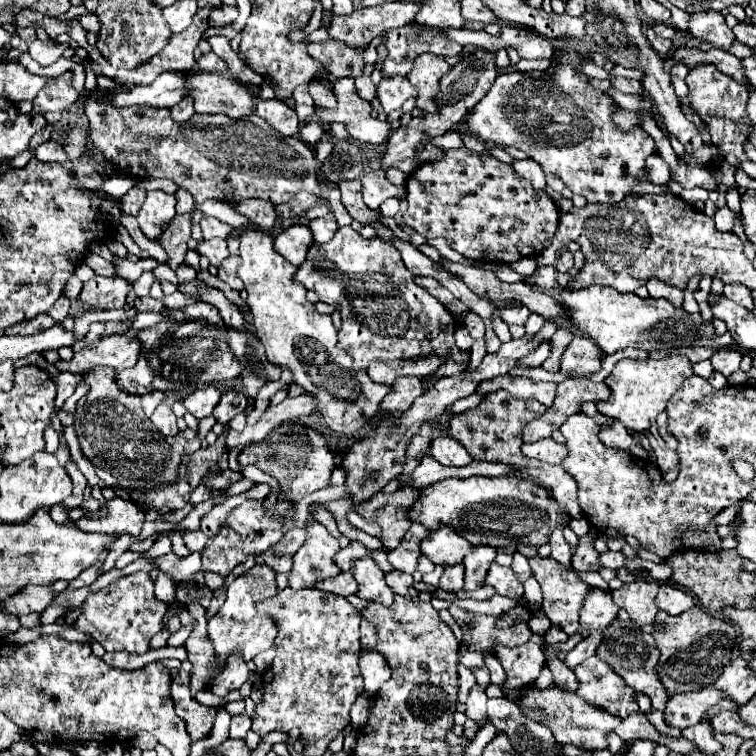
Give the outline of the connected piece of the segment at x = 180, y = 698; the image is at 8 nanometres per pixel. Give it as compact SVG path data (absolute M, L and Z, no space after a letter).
M182 662L180 672L174 676L178 680L172 682L172 700L176 706L176 714L186 722L186 730L192 740L202 740L208 730L212 730L216 708L202 706L190 696L188 690L188 676L190 676L190 662Z

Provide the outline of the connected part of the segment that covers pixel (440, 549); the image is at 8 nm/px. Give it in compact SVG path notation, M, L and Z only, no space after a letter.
M440 526L430 532L430 540L422 542L422 552L438 566L454 566L462 564L464 556L472 550L472 544L466 542L456 530L450 526Z

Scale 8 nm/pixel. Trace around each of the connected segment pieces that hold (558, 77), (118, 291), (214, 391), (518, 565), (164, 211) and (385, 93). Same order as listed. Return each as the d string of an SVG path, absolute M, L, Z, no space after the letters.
M570 46L568 50L556 52L554 64L544 72L500 74L486 98L482 98L472 110L466 128L486 142L520 148L532 160L536 160L546 174L558 174L574 194L582 194L588 202L614 204L620 202L626 194L674 195L666 186L648 186L646 182L636 180L636 176L644 172L644 158L648 158L656 148L654 140L640 126L632 128L630 132L622 132L612 122L610 114L616 110L612 98L608 98L602 90L594 90L586 82L586 76L574 74L574 68L584 60L588 60L584 58L584 52L578 46Z
M94 276L90 282L84 284L80 292L80 300L96 310L110 310L110 308L122 308L126 304L126 292L128 292L128 280L114 276Z
M208 386L208 388L196 390L196 392L192 392L190 396L186 396L186 398L184 398L184 406L186 406L186 410L188 410L194 418L202 420L202 418L206 418L206 416L212 414L212 410L214 410L214 406L218 404L220 396L222 396L222 392L220 392L216 386Z
M518 552L514 554L512 570L514 570L514 574L516 574L516 578L518 578L520 582L524 582L526 578L530 578L530 576L532 576L530 566L528 566L528 558L526 558L526 556L522 556L522 554L518 554Z
M162 190L148 192L146 200L142 204L142 210L136 216L140 230L148 238L160 236L162 234L162 222L168 222L176 216L174 206L176 206L176 198L172 194L166 194Z
M400 76L382 78L382 82L378 84L378 100L386 114L392 110L398 110L404 100L416 98L416 96L418 96L418 90L410 86L408 78L400 78Z

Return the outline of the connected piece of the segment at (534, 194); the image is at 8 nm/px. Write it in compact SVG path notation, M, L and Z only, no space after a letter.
M468 148L444 150L444 158L420 164L406 180L406 200L406 226L420 232L424 238L444 236L450 248L476 262L510 264L526 256L538 256L546 246L550 246L560 218L556 202L552 202L544 190L536 190L530 180L522 178L510 164L500 162L494 156L474 154Z

